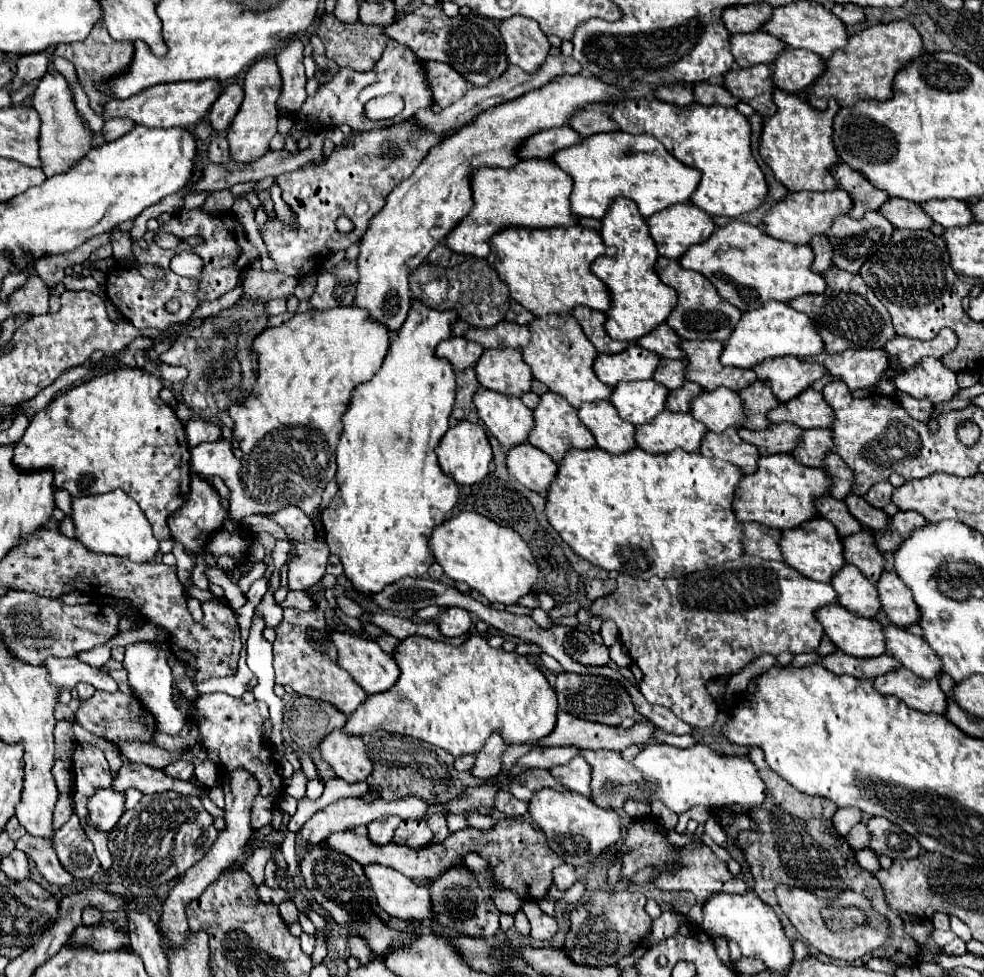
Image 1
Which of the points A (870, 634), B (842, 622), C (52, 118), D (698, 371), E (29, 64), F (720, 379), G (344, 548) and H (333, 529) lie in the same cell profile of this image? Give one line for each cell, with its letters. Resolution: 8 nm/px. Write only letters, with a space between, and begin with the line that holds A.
A B
C
D F
E
G H

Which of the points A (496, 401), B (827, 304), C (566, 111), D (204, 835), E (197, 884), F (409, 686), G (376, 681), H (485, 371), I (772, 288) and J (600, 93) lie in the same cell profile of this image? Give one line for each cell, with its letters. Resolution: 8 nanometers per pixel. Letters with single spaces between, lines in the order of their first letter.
A
B
C J
D
E
F
G
H
I

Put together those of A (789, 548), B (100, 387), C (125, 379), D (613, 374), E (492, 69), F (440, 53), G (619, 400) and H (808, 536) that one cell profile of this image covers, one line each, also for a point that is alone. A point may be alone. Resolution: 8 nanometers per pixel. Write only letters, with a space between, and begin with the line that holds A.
A H
B C
D
E F
G

